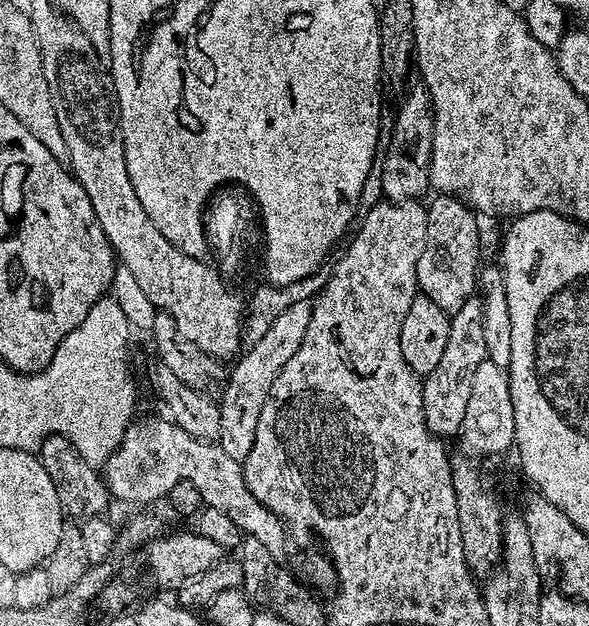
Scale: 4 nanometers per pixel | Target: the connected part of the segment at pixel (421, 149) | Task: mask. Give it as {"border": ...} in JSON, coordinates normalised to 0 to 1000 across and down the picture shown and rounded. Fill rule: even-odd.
{"border":[[[701,133],[686,142],[688,155],[674,173],[674,187],[667,192],[667,212],[660,217],[660,232],[655,236],[652,232],[650,254],[643,262],[647,300],[660,319],[706,319],[720,315],[720,307],[727,308],[732,300],[728,260],[735,238],[735,168],[728,165],[728,147],[720,134]]]}

